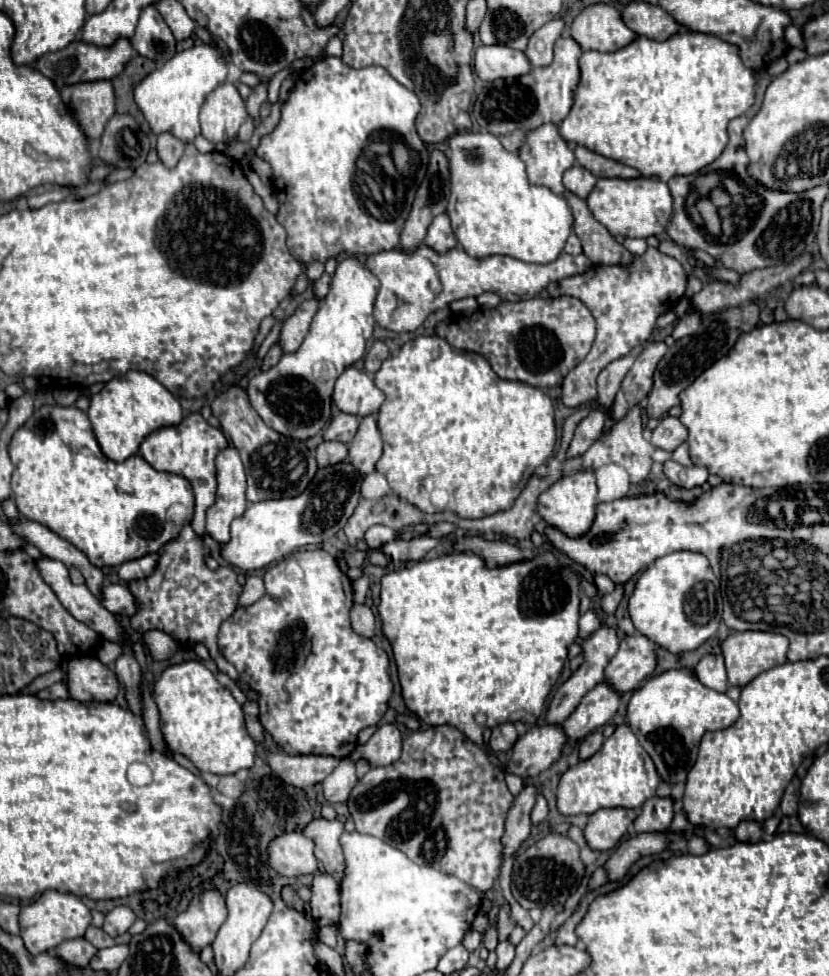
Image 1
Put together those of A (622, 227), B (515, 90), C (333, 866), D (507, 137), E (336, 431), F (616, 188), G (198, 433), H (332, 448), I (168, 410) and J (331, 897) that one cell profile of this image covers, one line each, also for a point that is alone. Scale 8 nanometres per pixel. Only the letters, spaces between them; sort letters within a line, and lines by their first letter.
A F
B D
C
E
G
H
I
J

